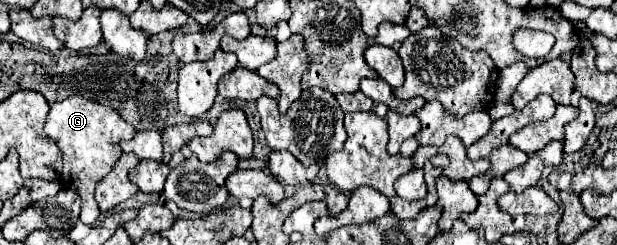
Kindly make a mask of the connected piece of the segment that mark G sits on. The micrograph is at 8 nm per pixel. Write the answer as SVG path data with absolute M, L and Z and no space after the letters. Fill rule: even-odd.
M72 95L64 101L52 103L48 119L44 123L44 133L54 137L64 155L64 185L78 191L82 199L80 221L86 225L94 225L100 217L100 209L94 201L94 187L108 171L114 167L116 159L120 159L122 149L118 145L120 139L132 139L134 127L128 125L112 107L100 105L92 99L84 99L80 95Z

